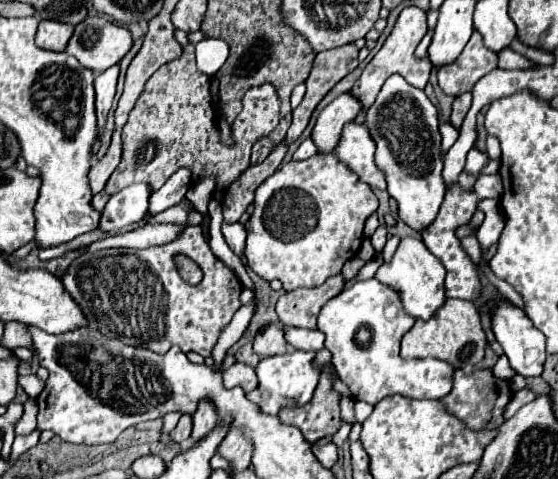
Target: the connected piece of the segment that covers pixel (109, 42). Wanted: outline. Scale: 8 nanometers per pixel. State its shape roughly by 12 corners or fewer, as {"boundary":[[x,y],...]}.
{"boundary":[[88,16],[66,52],[96,74],[132,48],[124,26]]}

